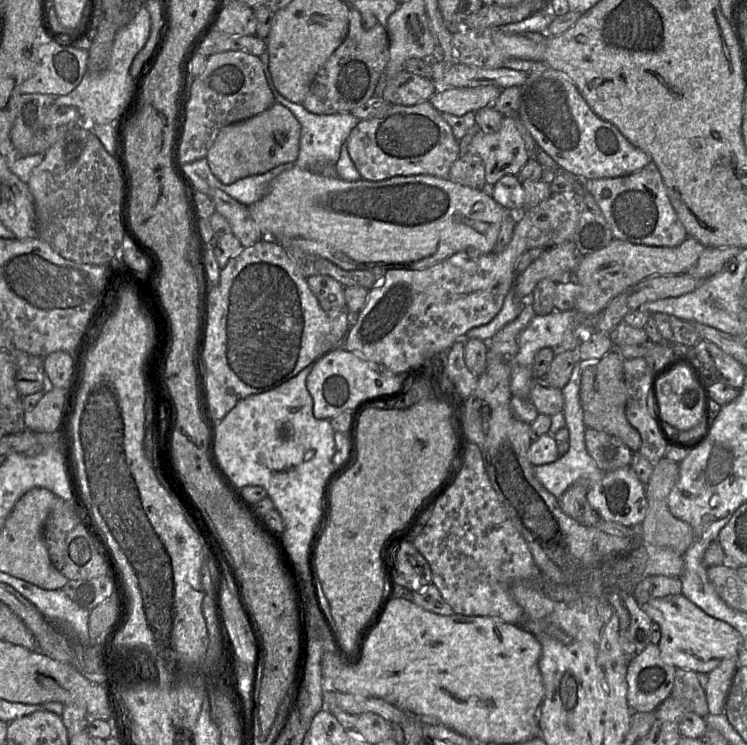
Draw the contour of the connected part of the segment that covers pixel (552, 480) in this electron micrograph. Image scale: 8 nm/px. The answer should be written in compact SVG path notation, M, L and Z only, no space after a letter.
M583 363L574 366L569 382L562 389L564 396L563 414L566 427L569 430L569 450L553 463L534 466L534 473L541 484L555 497L560 498L574 483L583 483L588 489L598 483L606 472L603 472L589 455L585 443L586 425L583 419L583 410L580 402L580 385Z

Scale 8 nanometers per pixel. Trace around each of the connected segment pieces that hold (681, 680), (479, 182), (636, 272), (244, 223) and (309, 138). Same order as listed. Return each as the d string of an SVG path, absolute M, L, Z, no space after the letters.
M676 669L674 688L670 696L678 700L688 711L695 712L702 717L709 714L704 688L694 671Z
M463 151L452 164L448 178L459 185L483 190L486 184L483 162L479 156Z
M687 237L676 247L647 246L613 239L606 247L580 258L572 279L581 288L575 310L587 316L596 316L613 298L645 279L685 274L695 265L704 250L705 247L692 237Z
M217 188L210 190L208 196L214 203L215 211L228 221L232 234L239 239L242 248L253 245L263 238L262 232L250 216L248 206Z
M267 50L261 55L264 73L268 85L275 97L275 101L287 107L296 117L301 125L301 137L299 146L299 155L293 163L303 170L309 170L311 166L322 164L336 165L343 143L347 141L352 129L359 123L359 119L351 113L339 114L314 114L309 112L302 104L293 103L284 98L276 89L270 71L269 71L269 54Z

